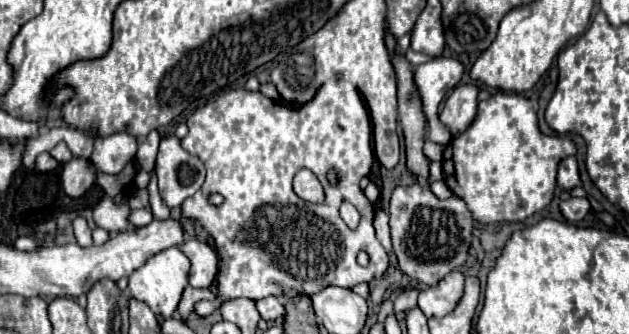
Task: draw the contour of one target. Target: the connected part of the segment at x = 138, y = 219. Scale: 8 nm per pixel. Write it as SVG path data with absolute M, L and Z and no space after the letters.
M146 208L132 210L132 214L130 214L130 222L132 222L134 226L146 226L146 224L150 224L152 220L154 220L154 218L152 218L152 212L146 210Z

